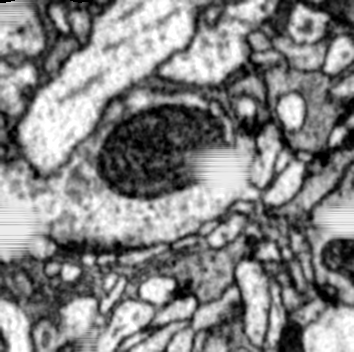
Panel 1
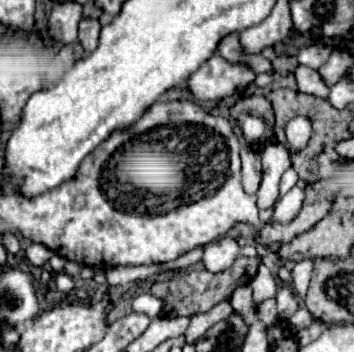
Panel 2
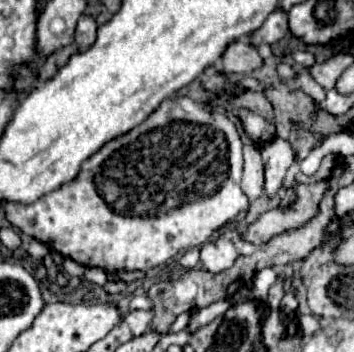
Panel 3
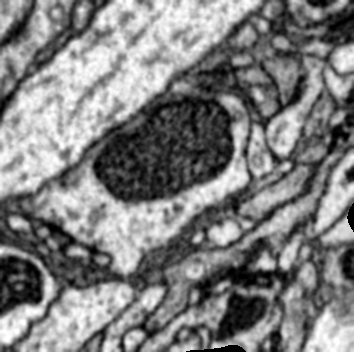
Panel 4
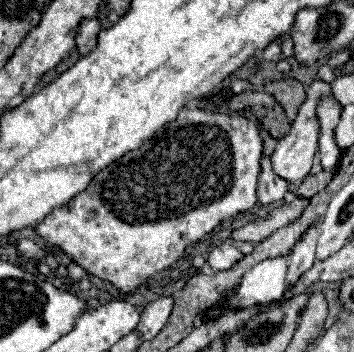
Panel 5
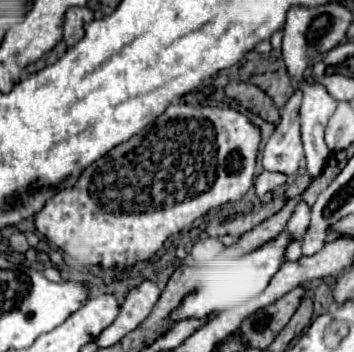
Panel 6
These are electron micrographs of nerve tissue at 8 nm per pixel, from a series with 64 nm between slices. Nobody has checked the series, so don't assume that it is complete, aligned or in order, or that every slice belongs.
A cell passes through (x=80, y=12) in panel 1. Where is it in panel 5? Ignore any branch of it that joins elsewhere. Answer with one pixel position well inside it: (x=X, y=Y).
(x=85, y=41)

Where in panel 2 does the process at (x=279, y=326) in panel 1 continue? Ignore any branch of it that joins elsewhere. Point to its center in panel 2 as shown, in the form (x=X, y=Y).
(x=268, y=311)

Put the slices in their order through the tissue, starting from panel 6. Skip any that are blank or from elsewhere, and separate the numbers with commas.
6, 5, 4, 3, 2, 1

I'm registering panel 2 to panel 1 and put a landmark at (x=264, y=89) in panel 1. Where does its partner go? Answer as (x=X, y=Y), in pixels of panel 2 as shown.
(x=272, y=113)

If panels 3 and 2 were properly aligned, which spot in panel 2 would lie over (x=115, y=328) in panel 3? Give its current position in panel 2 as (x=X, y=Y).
(x=115, y=328)

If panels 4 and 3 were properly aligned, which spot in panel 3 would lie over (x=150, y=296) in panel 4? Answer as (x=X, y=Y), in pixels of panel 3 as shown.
(x=140, y=314)

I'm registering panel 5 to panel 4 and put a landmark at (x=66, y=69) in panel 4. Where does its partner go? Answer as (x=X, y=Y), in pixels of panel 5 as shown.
(x=74, y=92)

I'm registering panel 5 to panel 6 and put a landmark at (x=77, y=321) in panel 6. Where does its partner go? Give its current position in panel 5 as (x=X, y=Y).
(x=91, y=329)

